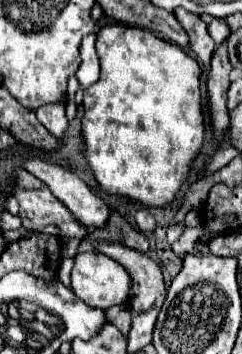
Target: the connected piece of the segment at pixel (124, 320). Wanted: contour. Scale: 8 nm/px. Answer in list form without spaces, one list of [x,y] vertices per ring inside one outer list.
[[[125,305],[125,307],[111,307],[107,309],[107,319],[109,323],[113,323],[123,335],[129,333],[131,329],[131,309]]]

